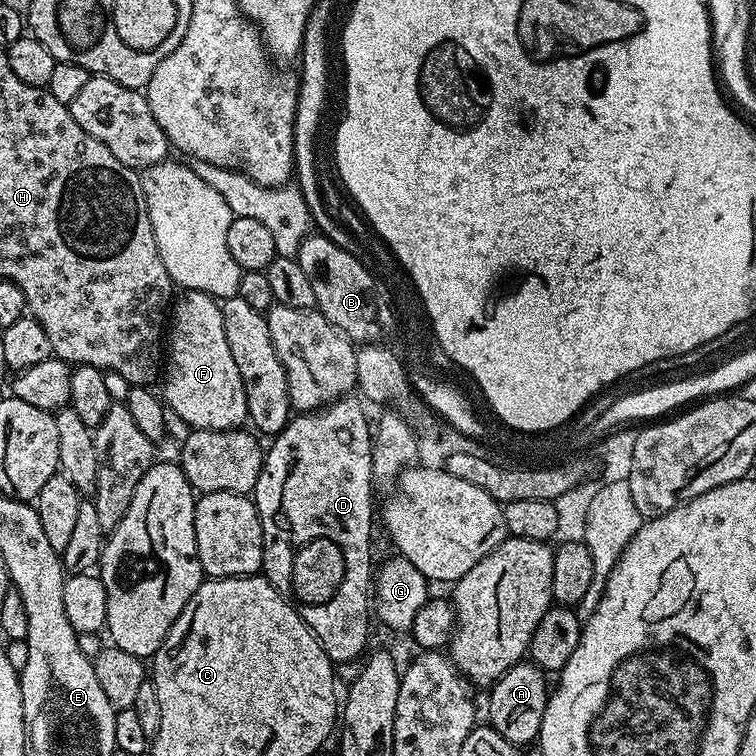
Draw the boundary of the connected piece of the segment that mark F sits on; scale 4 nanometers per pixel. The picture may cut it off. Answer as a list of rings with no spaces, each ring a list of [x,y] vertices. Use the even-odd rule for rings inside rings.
[[[187,290],[175,297],[166,324],[166,363],[162,368],[162,384],[163,380],[163,403],[170,409],[171,415],[173,412],[178,419],[185,420],[189,429],[230,430],[245,427],[248,420],[246,386],[242,386],[242,374],[238,374],[234,354],[230,354],[230,345],[226,342],[226,326],[222,326],[222,310],[217,297]]]

